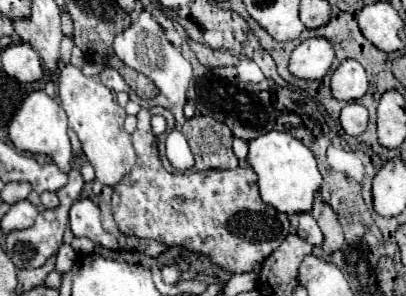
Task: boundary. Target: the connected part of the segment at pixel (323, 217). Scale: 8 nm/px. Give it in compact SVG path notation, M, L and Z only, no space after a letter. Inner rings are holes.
M316 197L310 215L318 221L318 225L320 225L322 233L324 233L324 245L322 245L322 249L324 249L324 257L328 257L330 253L338 251L344 245L344 231L342 231L342 225L338 221L338 215L320 197Z

